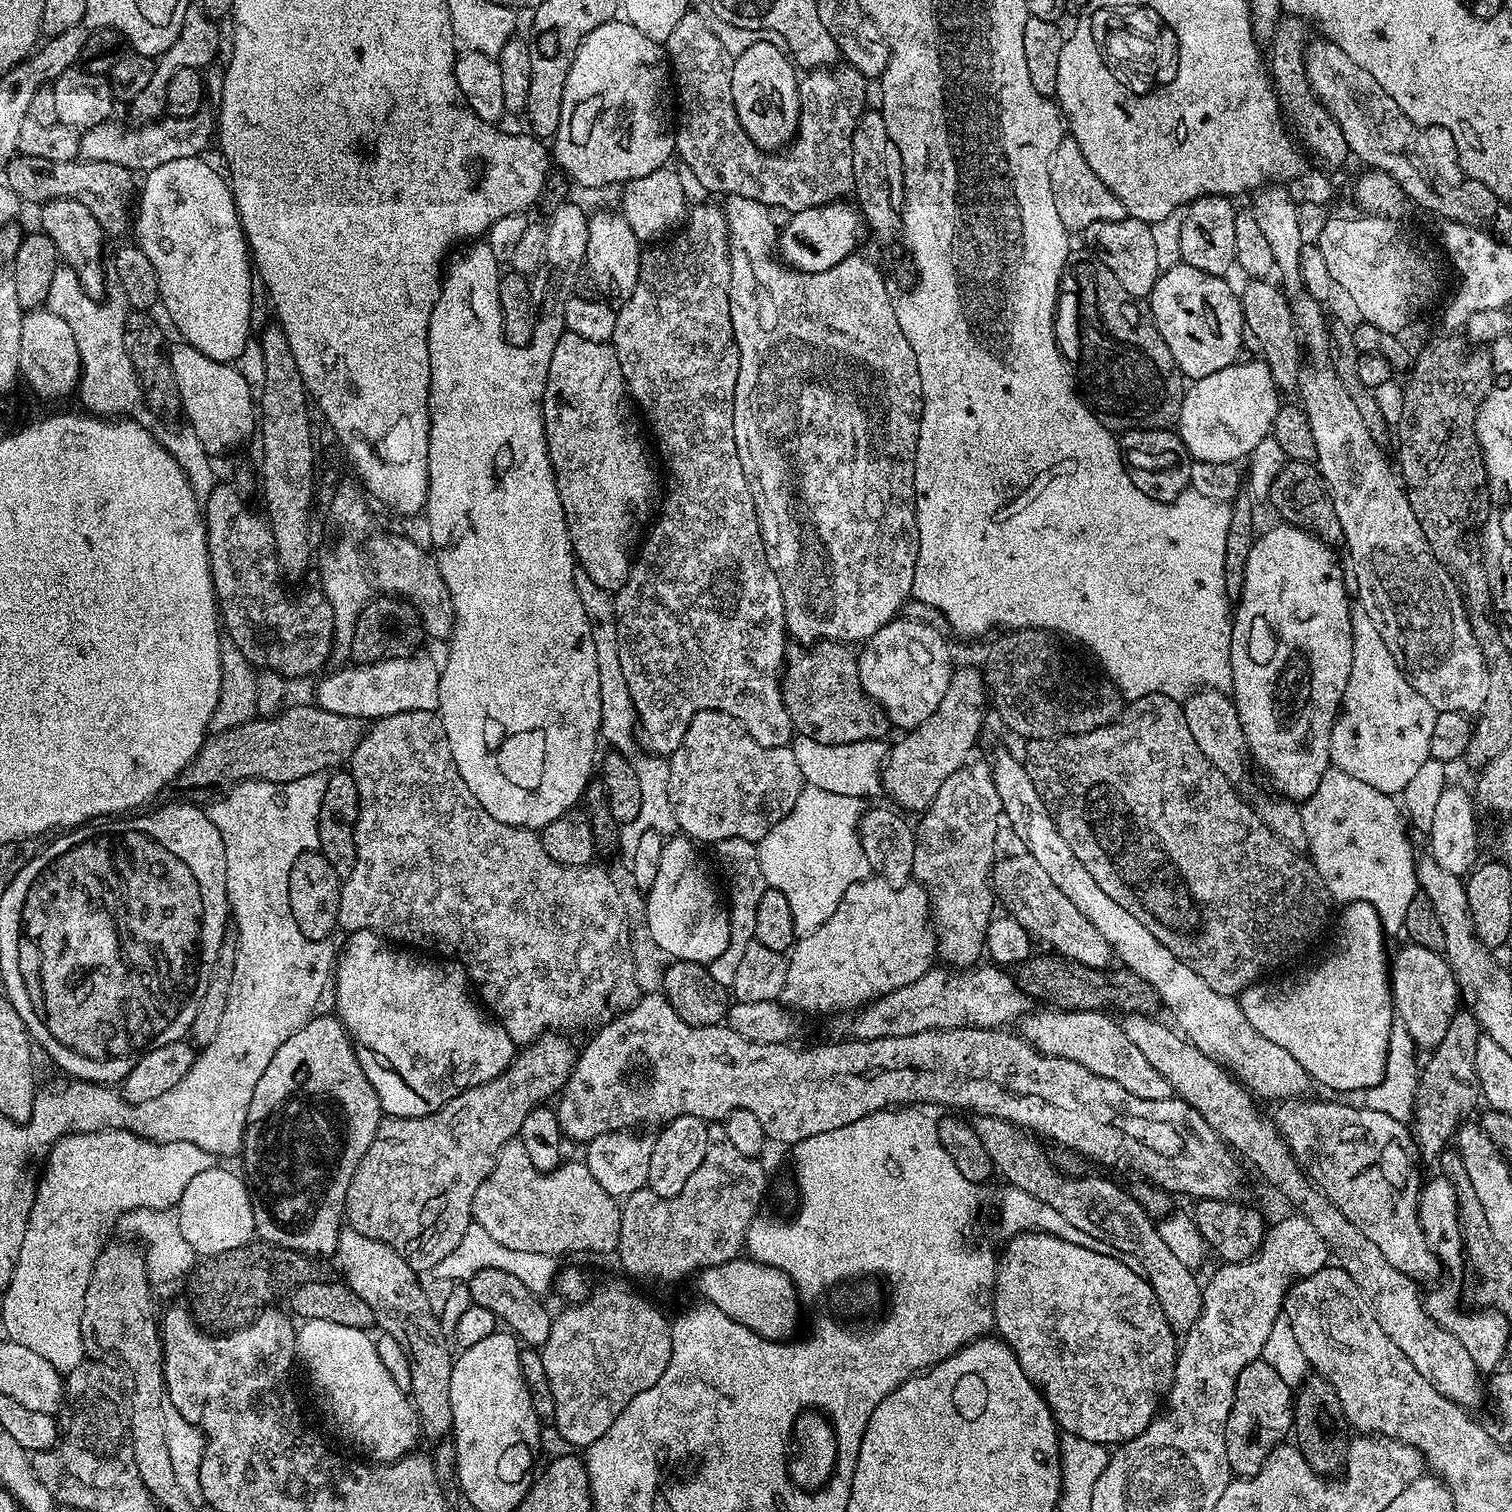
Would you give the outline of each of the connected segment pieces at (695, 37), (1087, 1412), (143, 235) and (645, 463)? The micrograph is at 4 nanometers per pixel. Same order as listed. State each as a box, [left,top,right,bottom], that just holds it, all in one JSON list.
[[666,10,869,212],[992,1231,1178,1446],[134,158,254,364],[544,331,660,594]]

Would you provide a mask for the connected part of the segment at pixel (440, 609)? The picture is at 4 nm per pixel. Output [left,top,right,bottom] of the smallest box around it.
[366,536,456,641]

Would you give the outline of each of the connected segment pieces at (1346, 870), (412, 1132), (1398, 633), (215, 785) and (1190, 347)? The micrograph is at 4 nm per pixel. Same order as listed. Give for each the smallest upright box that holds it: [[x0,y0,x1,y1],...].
[[1300,766,1420,936],[344,1034,578,1273],[1290,294,1486,713],[163,704,365,805],[1146,262,1246,381]]

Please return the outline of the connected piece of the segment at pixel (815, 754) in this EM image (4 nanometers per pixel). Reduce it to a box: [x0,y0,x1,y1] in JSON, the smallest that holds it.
[790,735,886,800]

